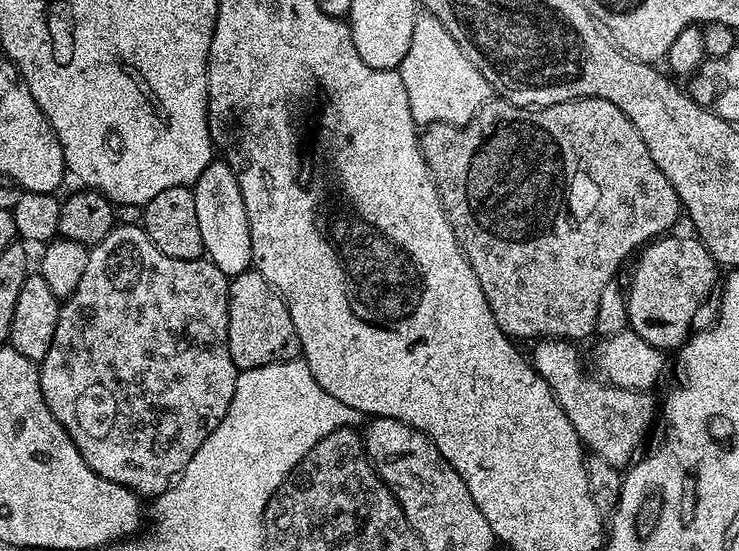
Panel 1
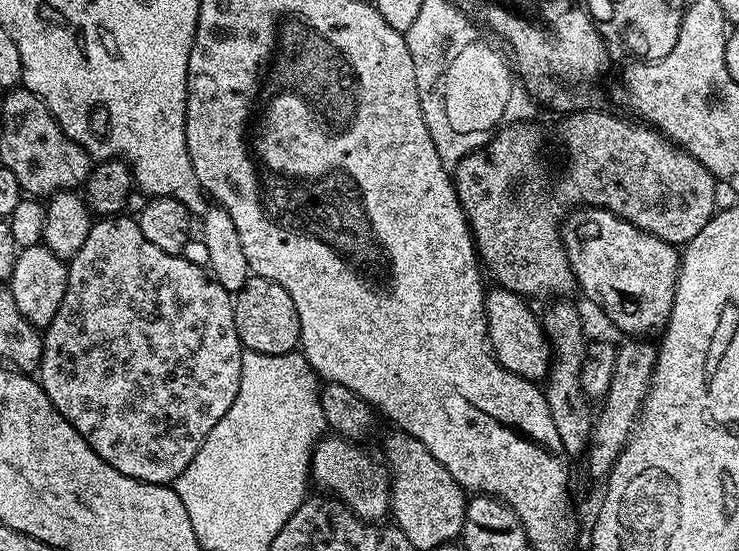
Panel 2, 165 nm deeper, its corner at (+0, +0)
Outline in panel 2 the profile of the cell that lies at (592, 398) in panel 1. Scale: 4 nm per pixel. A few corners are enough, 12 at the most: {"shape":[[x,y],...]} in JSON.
{"shape":[[485,293],[489,345],[512,373],[543,381],[551,344],[529,304]]}

